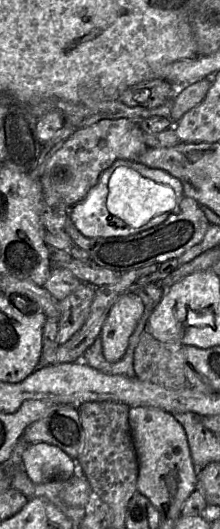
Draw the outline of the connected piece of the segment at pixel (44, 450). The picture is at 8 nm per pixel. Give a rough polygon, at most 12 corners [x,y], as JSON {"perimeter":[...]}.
{"perimeter":[[38,442],[23,453],[34,484],[68,479],[75,461]]}

